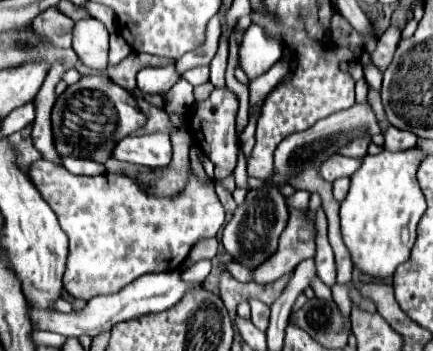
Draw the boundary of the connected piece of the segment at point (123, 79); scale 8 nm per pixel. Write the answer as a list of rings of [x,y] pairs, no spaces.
[[[130,53],[122,65],[116,65],[116,67],[108,67],[108,75],[114,83],[118,83],[120,87],[128,89],[128,91],[134,91],[134,85],[136,85],[136,73],[146,67],[146,65],[154,65],[154,67],[160,67],[160,65],[168,65],[168,63],[174,63],[174,61],[168,61],[164,57],[152,57],[152,55],[142,55],[142,53]]]

